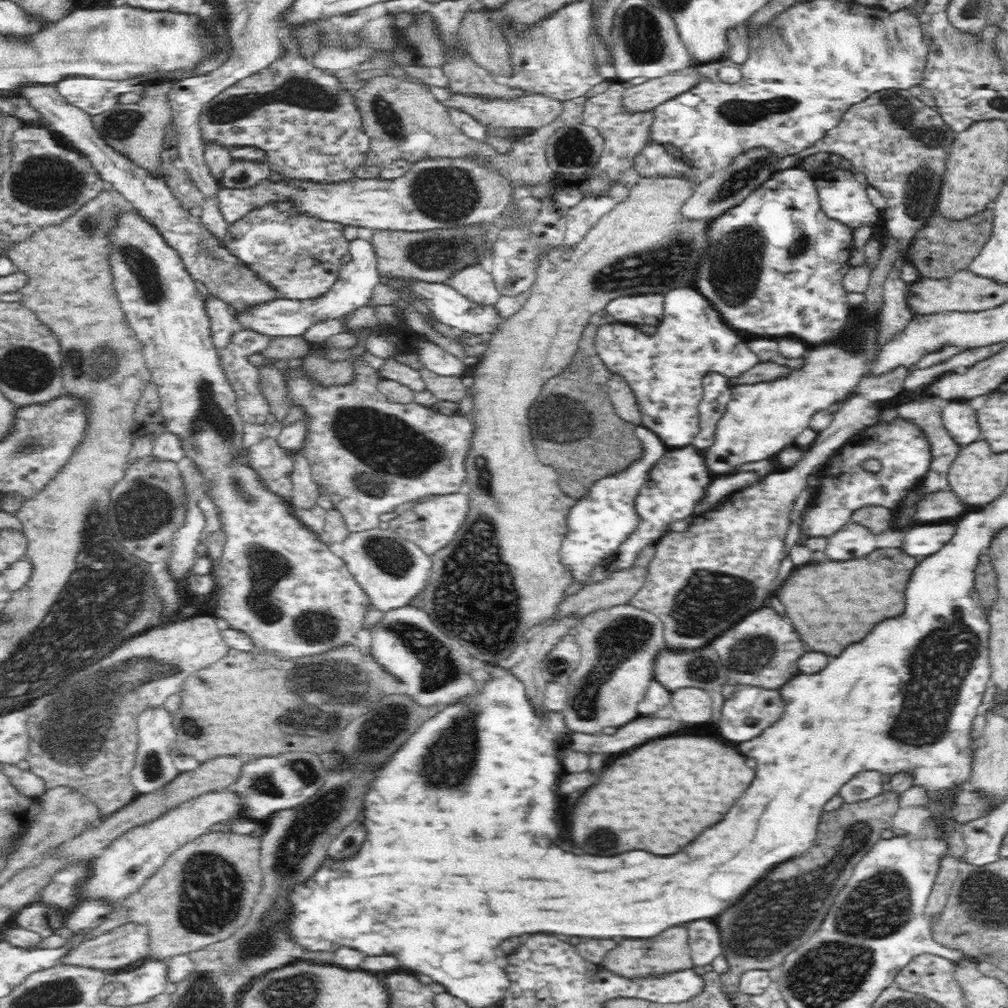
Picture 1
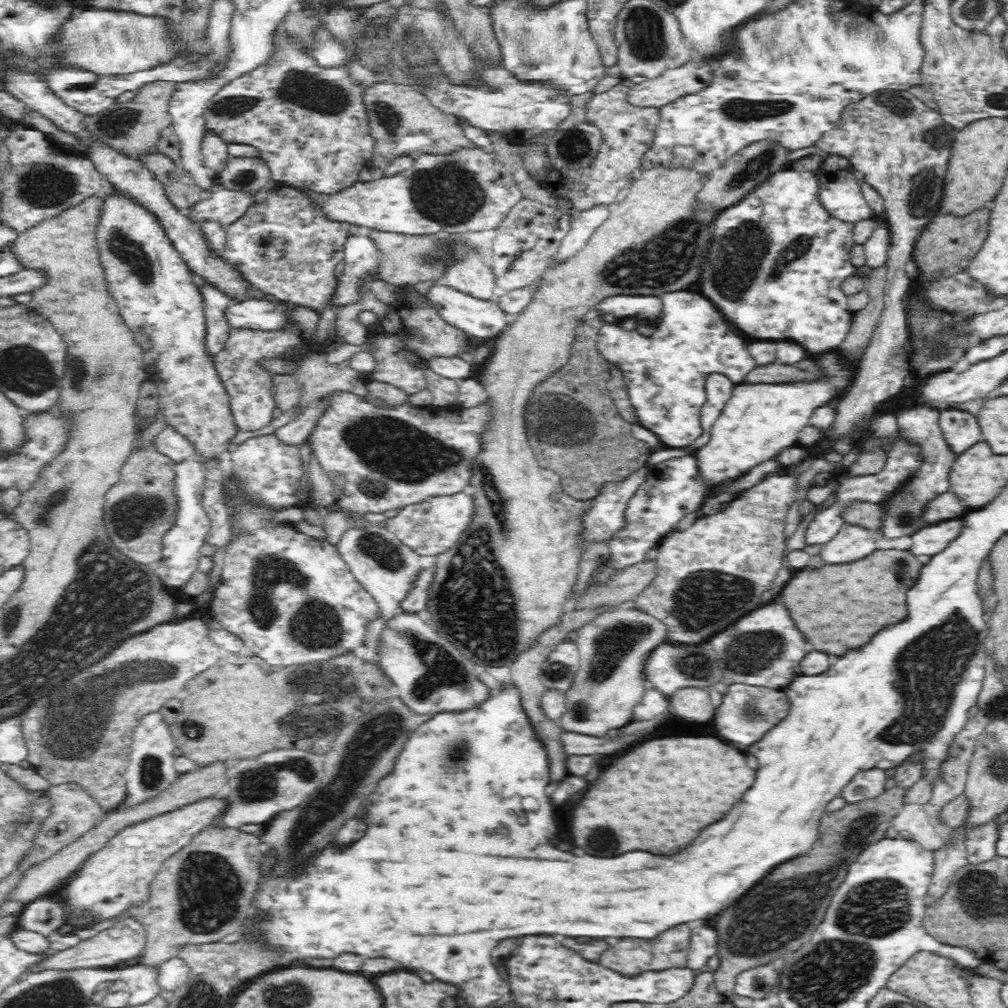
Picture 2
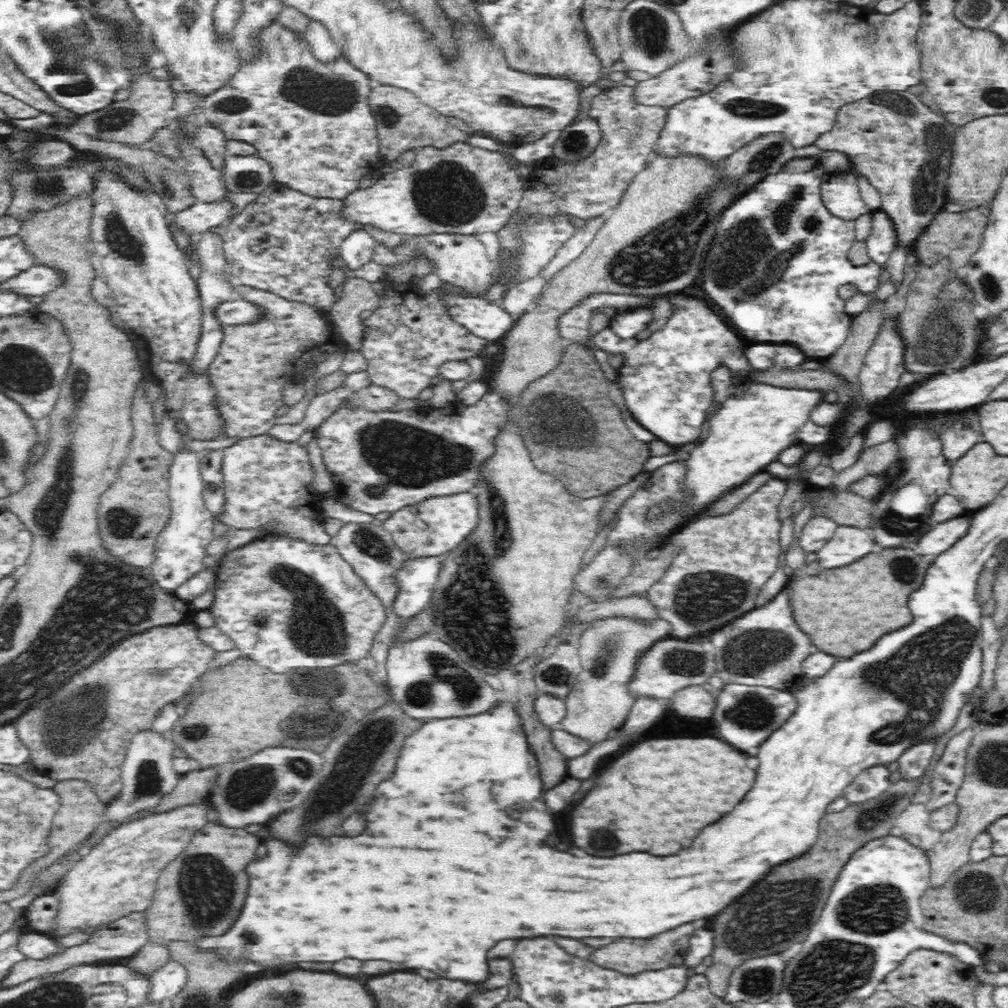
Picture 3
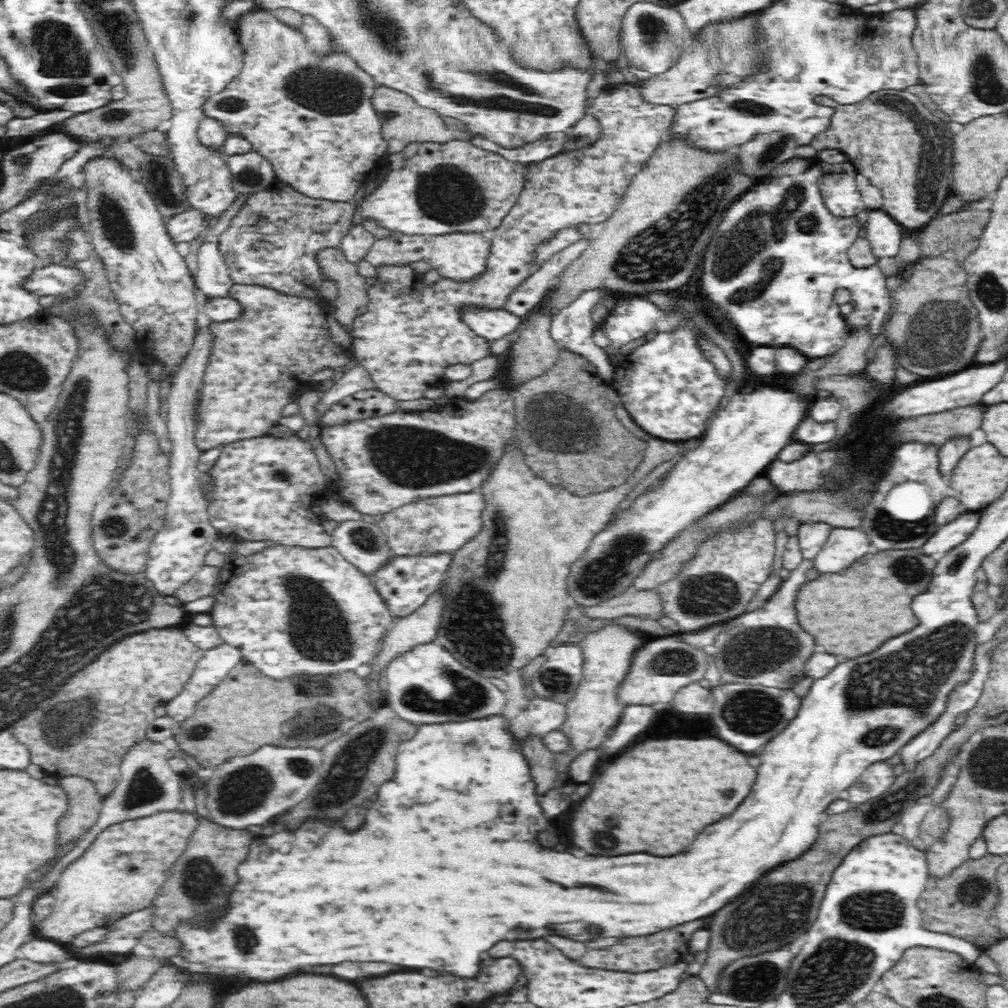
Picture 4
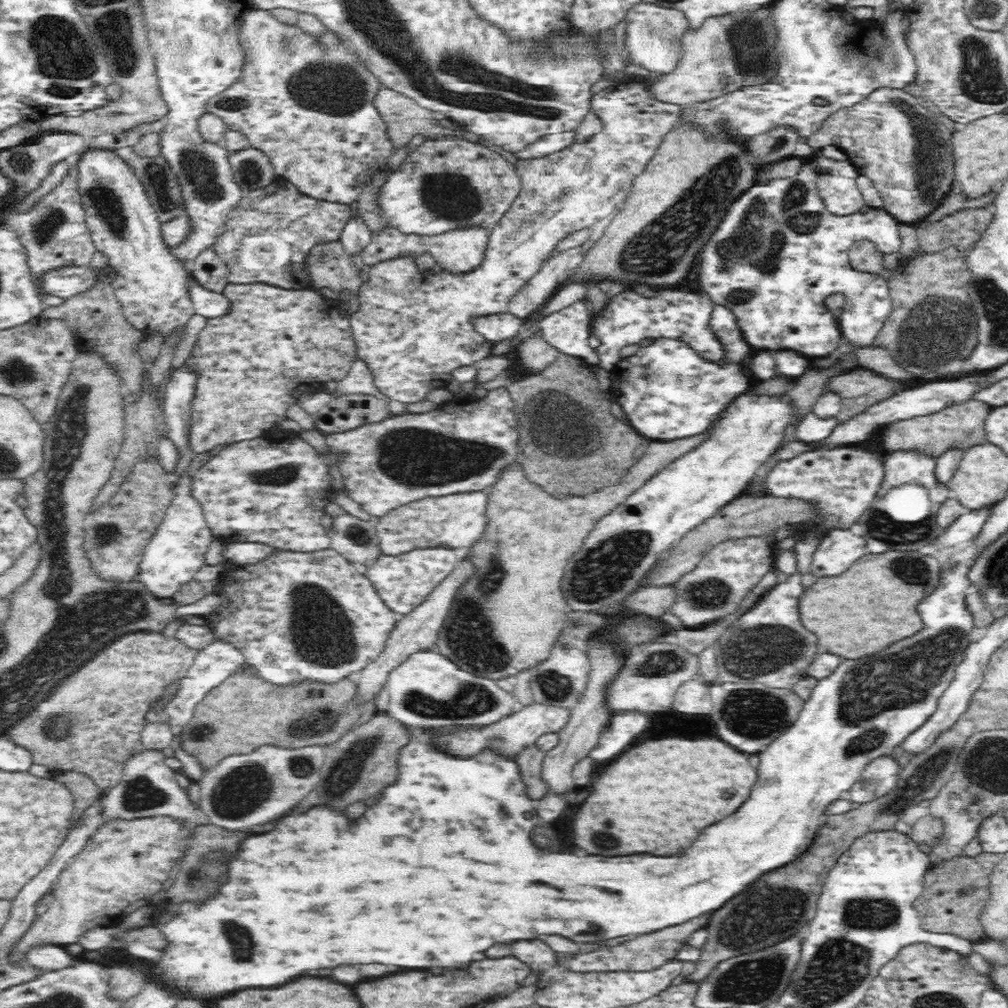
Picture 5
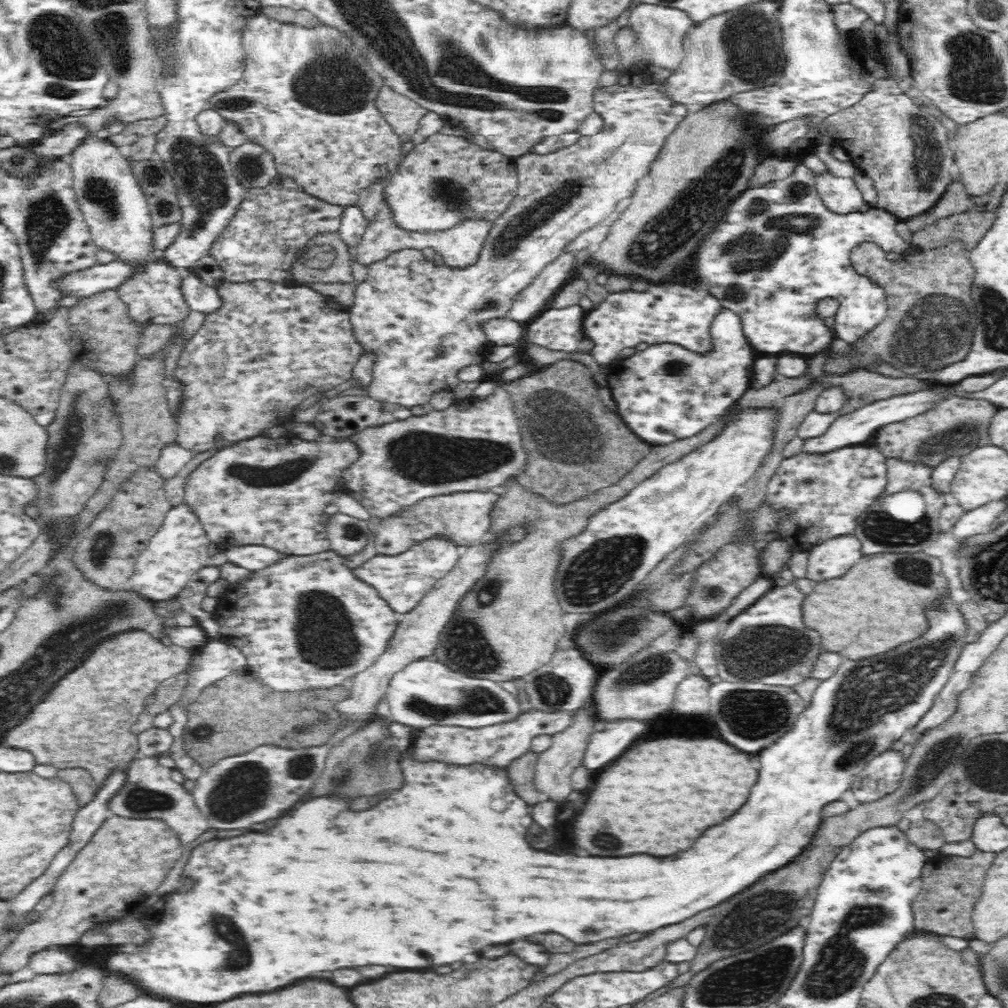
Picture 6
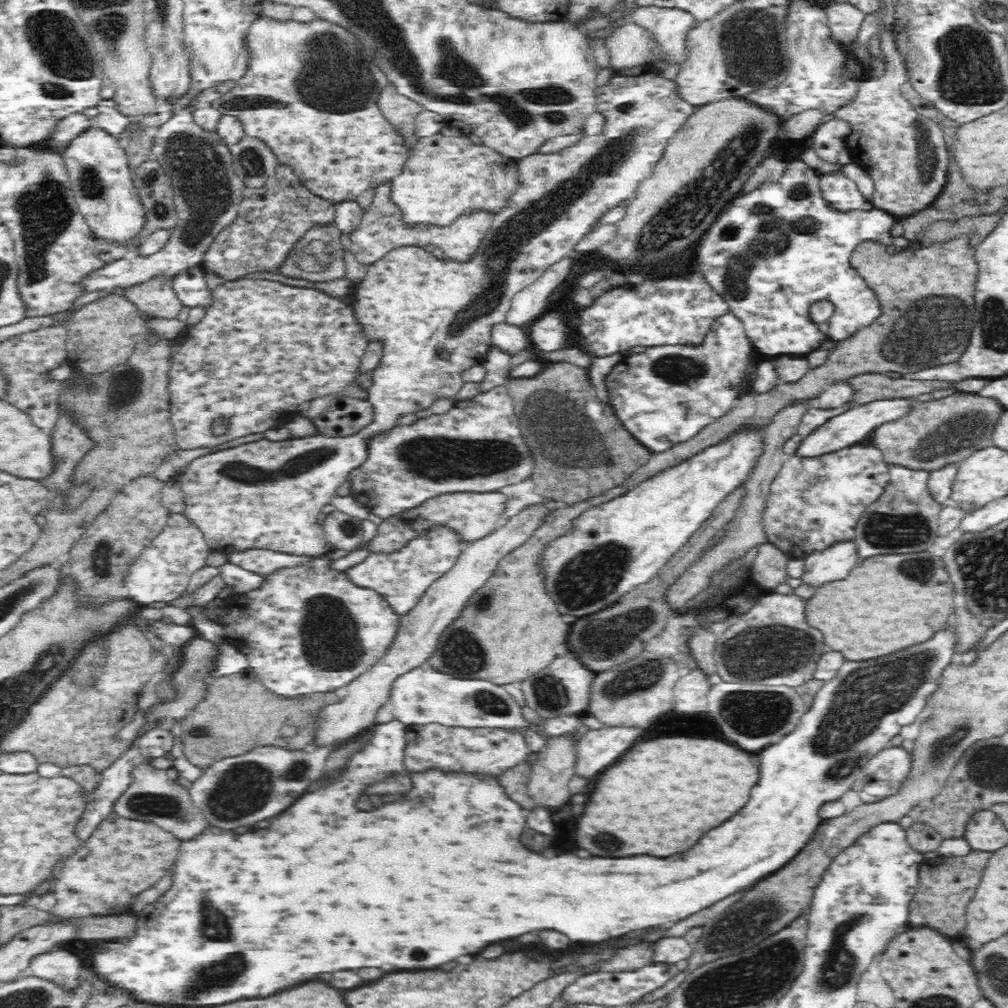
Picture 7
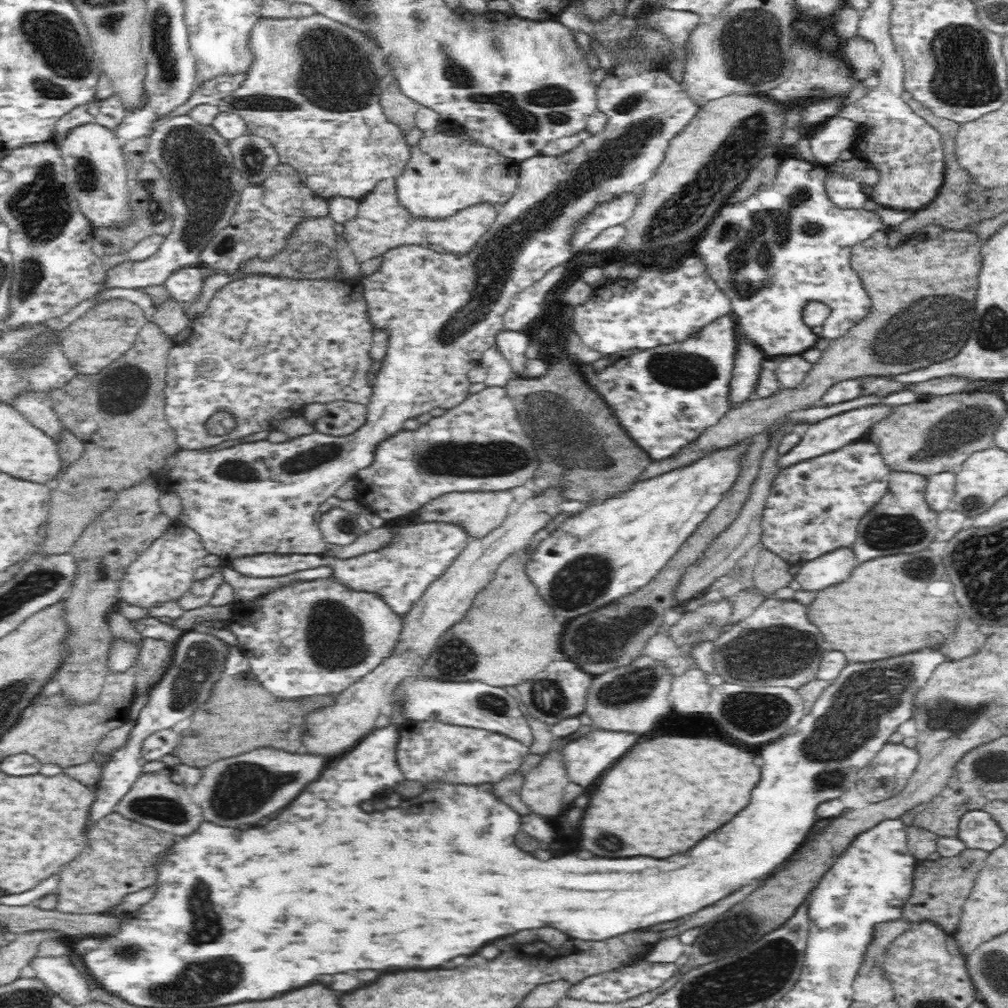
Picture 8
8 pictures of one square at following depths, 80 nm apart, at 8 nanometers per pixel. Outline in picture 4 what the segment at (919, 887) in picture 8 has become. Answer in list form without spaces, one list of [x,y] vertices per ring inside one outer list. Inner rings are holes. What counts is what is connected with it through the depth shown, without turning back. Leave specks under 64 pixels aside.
[[[986,853],[982,858],[966,859],[962,864],[946,871],[946,874],[929,874],[926,888],[920,893],[917,907],[921,910],[923,928],[927,931],[956,935],[978,948],[984,948],[1002,939],[987,921],[997,898],[995,870],[1002,864],[1000,855]]]

